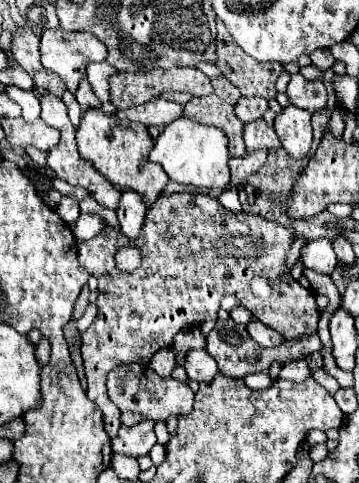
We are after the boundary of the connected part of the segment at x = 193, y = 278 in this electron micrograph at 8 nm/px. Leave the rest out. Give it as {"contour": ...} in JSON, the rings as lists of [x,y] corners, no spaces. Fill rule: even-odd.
{"contour":[[[174,192],[160,194],[160,198],[150,206],[144,230],[136,240],[128,240],[124,234],[108,226],[100,236],[78,244],[80,264],[94,278],[98,278],[98,288],[104,292],[96,300],[98,318],[86,332],[82,332],[82,360],[88,382],[86,394],[102,410],[104,426],[110,436],[116,436],[120,428],[120,408],[108,398],[108,372],[122,364],[148,364],[148,360],[160,348],[168,348],[172,344],[174,336],[182,328],[202,324],[206,320],[216,320],[218,302],[222,296],[236,296],[244,308],[248,308],[260,322],[280,332],[286,340],[318,334],[320,312],[316,308],[316,294],[310,288],[300,286],[300,282],[292,278],[284,264],[294,240],[296,232],[292,226],[282,226],[250,212],[228,212],[216,198],[208,194]],[[118,246],[138,246],[142,250],[142,264],[134,272],[120,272],[114,266],[114,252]]]}

